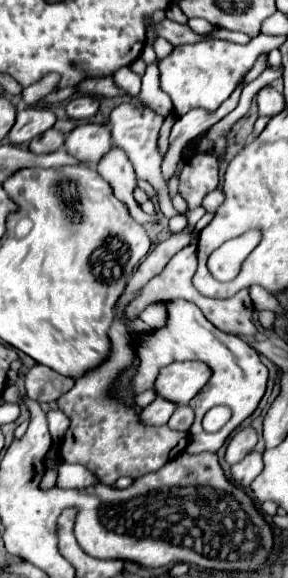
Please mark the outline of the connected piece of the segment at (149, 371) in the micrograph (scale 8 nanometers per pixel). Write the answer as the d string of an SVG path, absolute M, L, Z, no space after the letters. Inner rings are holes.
M171 300L167 304L169 310L169 318L167 318L167 326L155 330L153 334L143 334L135 338L135 348L137 348L137 356L141 360L139 368L137 368L137 376L133 380L133 392L141 394L145 388L153 388L153 382L159 374L159 370L171 362L179 362L179 360L201 360L205 362L211 370L213 376L209 380L209 384L205 386L203 392L199 392L189 406L195 412L195 422L191 426L191 438L189 438L189 446L185 448L191 454L199 454L199 452L217 452L225 440L229 438L229 434L245 420L249 418L255 408L259 406L263 394L265 394L265 386L267 386L267 368L263 366L263 362L259 360L259 354L241 338L237 336L217 336L217 328L199 312L199 308L187 300ZM213 404L235 404L235 426L231 426L229 422L221 428L219 434L209 434L201 428L201 420L205 416L205 412L209 408L213 408Z

